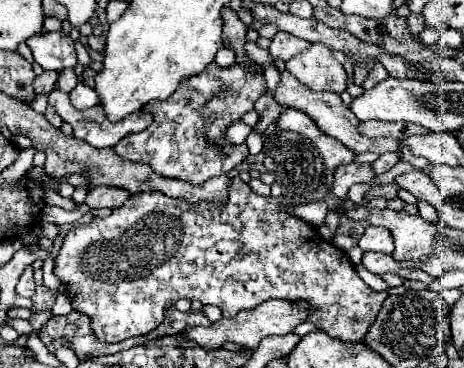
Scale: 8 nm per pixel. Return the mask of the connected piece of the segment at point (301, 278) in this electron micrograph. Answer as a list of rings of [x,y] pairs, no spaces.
[[[234,178],[230,182],[230,198],[228,198],[228,204],[224,206],[188,206],[186,202],[180,202],[180,200],[174,200],[174,198],[166,198],[164,194],[160,192],[144,192],[144,194],[136,194],[136,196],[130,196],[124,206],[112,210],[110,216],[106,218],[92,218],[84,224],[78,224],[76,228],[72,228],[66,236],[64,236],[64,242],[62,242],[62,248],[60,248],[60,254],[56,256],[54,260],[54,274],[58,276],[60,282],[66,284],[66,290],[68,290],[68,296],[70,296],[70,302],[74,306],[74,310],[80,310],[84,314],[90,316],[92,320],[92,330],[96,334],[96,338],[100,340],[106,340],[106,342],[122,342],[126,338],[132,338],[132,336],[142,336],[142,334],[148,334],[152,332],[162,320],[164,320],[164,308],[168,302],[176,302],[180,298],[188,298],[188,300],[200,300],[202,304],[214,304],[222,310],[224,318],[234,318],[240,310],[252,310],[256,308],[260,302],[266,302],[266,300],[272,300],[272,298],[282,298],[282,300],[288,300],[288,302],[300,302],[304,300],[308,306],[310,306],[310,316],[308,316],[308,322],[312,322],[316,328],[324,330],[326,334],[342,340],[342,342],[364,342],[366,334],[368,334],[368,328],[370,324],[376,320],[376,314],[378,310],[382,308],[382,302],[388,298],[386,292],[374,292],[370,290],[370,286],[364,284],[364,280],[356,274],[354,270],[354,264],[350,262],[348,254],[338,250],[332,242],[326,242],[318,236],[318,230],[296,218],[296,216],[290,216],[282,204],[294,204],[292,200],[288,198],[264,198],[264,196],[258,196],[256,192],[250,190],[250,186],[246,182],[242,182],[240,178]]]

